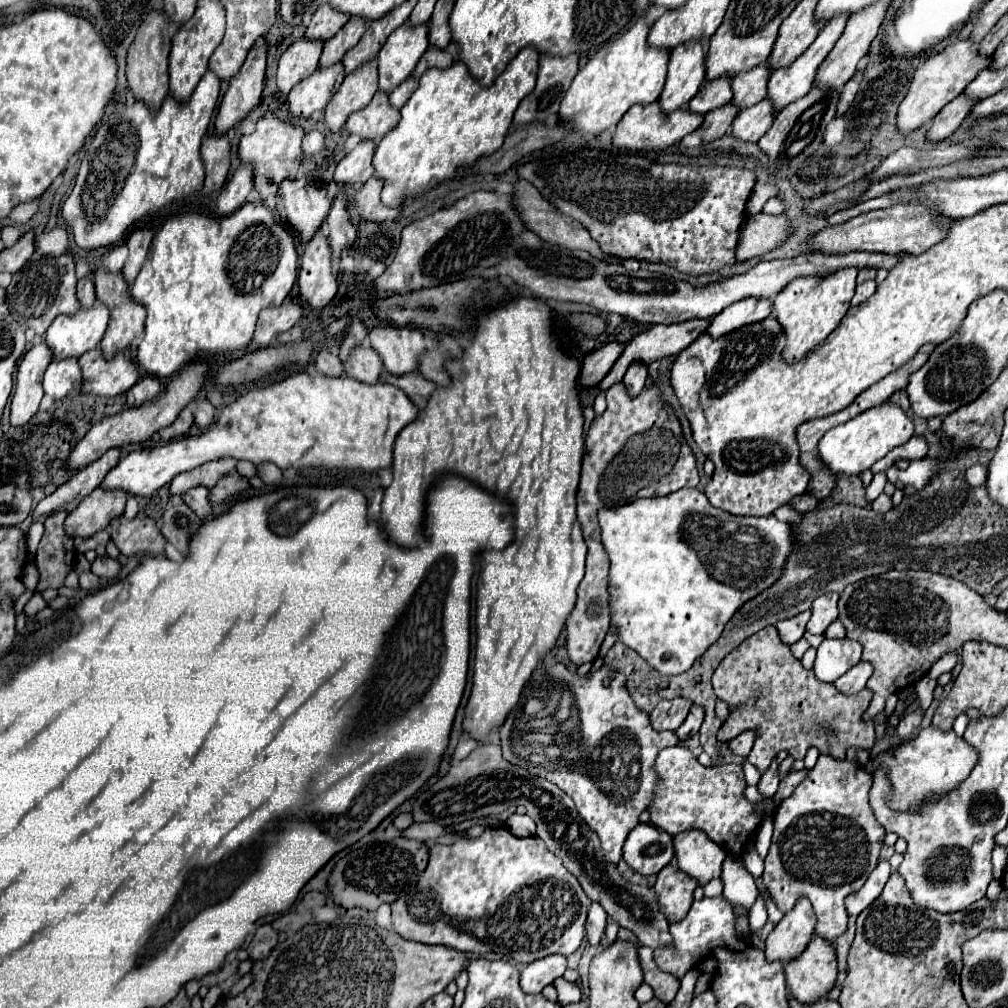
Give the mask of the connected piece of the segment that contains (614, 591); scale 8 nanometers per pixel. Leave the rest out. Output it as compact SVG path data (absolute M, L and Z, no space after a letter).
M682 488L670 496L662 496L662 498L642 498L636 500L632 504L620 506L620 508L604 508L602 512L598 512L598 520L600 520L600 528L602 528L602 544L610 556L610 610L612 610L612 624L620 626L620 642L624 642L628 648L636 650L656 672L664 674L664 676L676 676L686 672L722 634L724 626L732 620L732 616L738 612L738 608L742 604L746 604L748 600L756 598L758 594L762 594L764 590L768 590L780 576L784 570L784 564L788 560L788 556L792 554L794 546L800 544L800 536L798 532L792 530L792 526L788 522L780 522L776 520L776 516L764 516L764 518L752 518L752 516L732 516L724 510L714 508L706 494L698 488Z

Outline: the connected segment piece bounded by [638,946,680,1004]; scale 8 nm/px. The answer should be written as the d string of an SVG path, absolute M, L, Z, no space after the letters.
M638 946L638 956L640 956L642 970L644 970L644 982L654 988L654 998L662 1000L664 1004L670 1004L680 988L680 980L670 974L664 974L656 968L650 948Z

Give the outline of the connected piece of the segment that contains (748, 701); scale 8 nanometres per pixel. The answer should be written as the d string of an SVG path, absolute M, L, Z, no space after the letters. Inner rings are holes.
M766 626L730 652L716 668L712 686L716 696L730 706L730 716L718 730L718 742L730 742L738 734L754 730L756 740L748 762L760 772L766 772L774 756L782 750L794 760L802 760L806 750L814 746L820 754L842 760L846 748L856 746L870 750L876 742L874 722L862 720L870 706L872 692L864 688L858 694L846 696L838 692L834 684L820 682L812 670L804 670L800 660L794 660L790 646L780 642L774 626ZM824 724L830 726L834 734L822 732Z

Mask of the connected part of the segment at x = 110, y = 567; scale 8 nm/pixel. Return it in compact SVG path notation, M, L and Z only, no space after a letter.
M108 554L106 556L98 556L94 562L92 562L92 568L90 568L96 576L100 576L102 580L116 580L118 578L118 572L120 572L120 562L110 558Z

